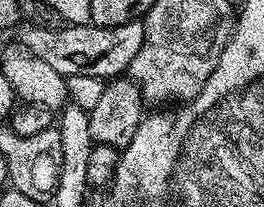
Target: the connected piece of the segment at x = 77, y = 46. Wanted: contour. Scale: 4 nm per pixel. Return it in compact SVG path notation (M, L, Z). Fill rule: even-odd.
M127 22L117 26L62 24L56 30L49 30L47 26L24 24L19 27L18 33L20 33L18 42L23 49L46 60L46 64L50 64L54 72L63 74L65 78L77 74L111 80L123 75L134 60L134 56L138 56L138 48L142 48L144 39L144 23Z

